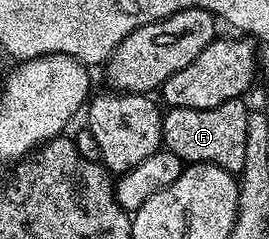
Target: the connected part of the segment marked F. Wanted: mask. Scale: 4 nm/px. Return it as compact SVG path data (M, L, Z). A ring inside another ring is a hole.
M238 98L217 108L194 110L170 107L163 114L163 146L184 162L204 162L225 168L236 176L243 173L245 165L245 140L247 139L247 106Z

